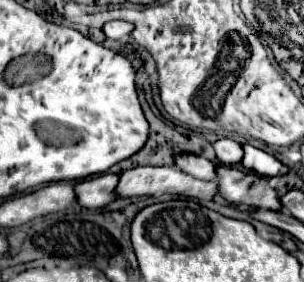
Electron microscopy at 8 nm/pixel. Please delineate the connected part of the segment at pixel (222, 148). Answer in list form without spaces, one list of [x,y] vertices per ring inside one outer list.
[[[221,137],[213,143],[213,149],[215,149],[215,155],[217,159],[223,163],[223,165],[235,165],[241,161],[243,157],[243,149],[241,145],[235,141],[235,139],[229,139],[229,137]]]

